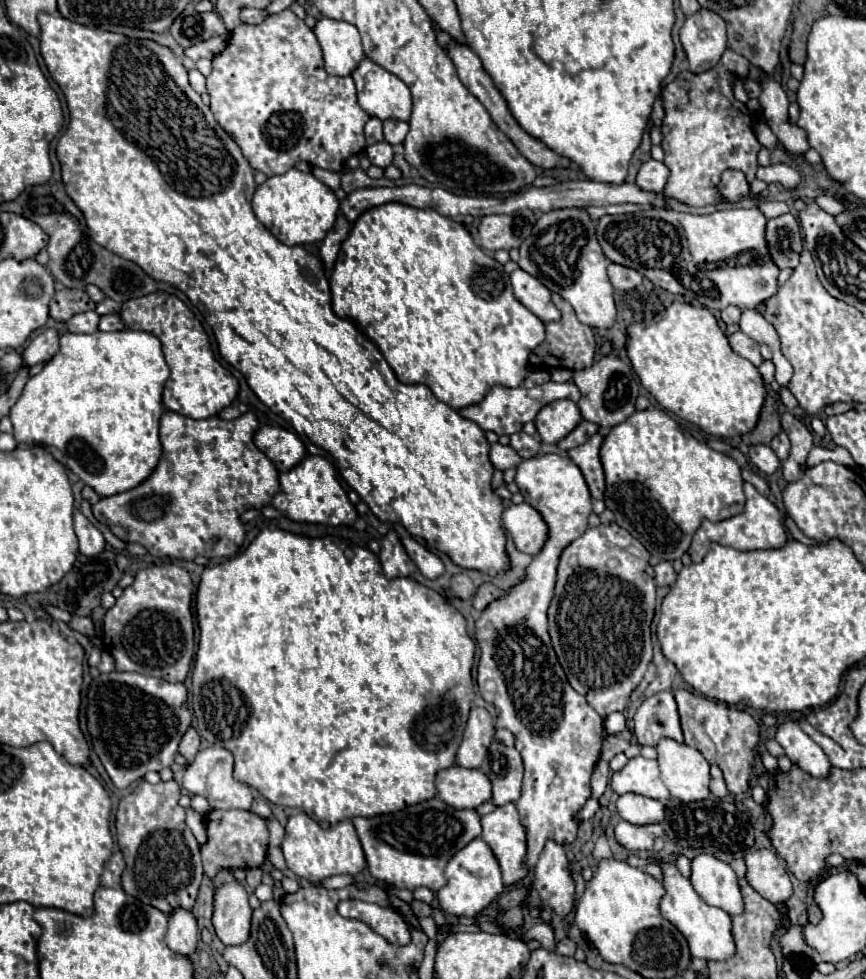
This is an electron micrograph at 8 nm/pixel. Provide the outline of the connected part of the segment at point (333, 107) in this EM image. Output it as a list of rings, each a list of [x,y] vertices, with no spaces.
[[[291,9],[269,15],[259,25],[235,27],[225,51],[213,59],[213,71],[207,77],[207,93],[217,123],[233,137],[249,165],[255,171],[263,171],[267,177],[283,175],[297,161],[339,171],[345,159],[365,147],[363,127],[369,115],[357,103],[353,79],[327,75],[315,33]]]

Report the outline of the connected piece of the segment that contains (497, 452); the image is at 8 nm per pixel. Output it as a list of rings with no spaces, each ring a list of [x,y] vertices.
[[[493,443],[491,445],[491,463],[495,469],[499,471],[505,471],[505,469],[511,469],[511,467],[517,467],[523,459],[519,457],[519,453],[511,447],[511,445],[501,445],[501,443]]]

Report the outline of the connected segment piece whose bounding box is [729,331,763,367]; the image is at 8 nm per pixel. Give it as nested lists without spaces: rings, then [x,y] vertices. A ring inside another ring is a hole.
[[[743,331],[733,333],[733,335],[729,337],[729,343],[731,343],[731,349],[733,349],[735,353],[739,353],[739,355],[745,357],[745,359],[749,359],[753,365],[759,367],[759,365],[763,363],[763,357],[761,357],[761,353],[759,353],[759,343],[753,341],[751,337],[747,337]]]

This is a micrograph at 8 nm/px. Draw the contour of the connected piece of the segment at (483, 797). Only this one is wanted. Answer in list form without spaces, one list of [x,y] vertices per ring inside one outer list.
[[[459,765],[439,771],[437,779],[435,779],[435,787],[439,791],[439,797],[455,809],[477,809],[481,803],[491,801],[491,795],[493,795],[491,781],[481,769],[467,769],[467,767],[459,767]]]

